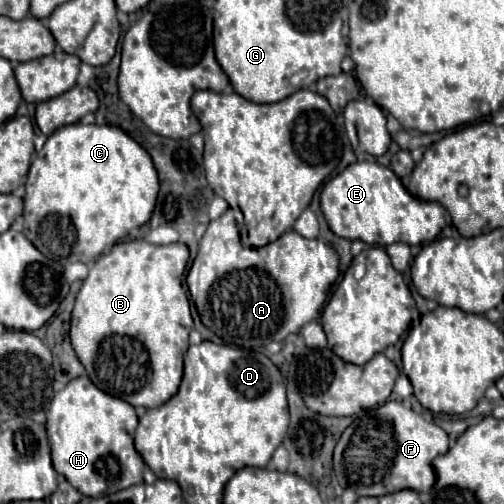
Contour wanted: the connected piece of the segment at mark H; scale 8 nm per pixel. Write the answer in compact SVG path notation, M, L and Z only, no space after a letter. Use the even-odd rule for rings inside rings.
M88 376L74 378L62 388L54 391L46 414L46 432L52 448L52 464L58 474L62 474L80 494L98 498L106 492L120 492L122 488L142 484L142 472L144 472L144 460L134 448L134 430L138 425L138 416L130 404L124 400L118 400L102 390L98 390Z

